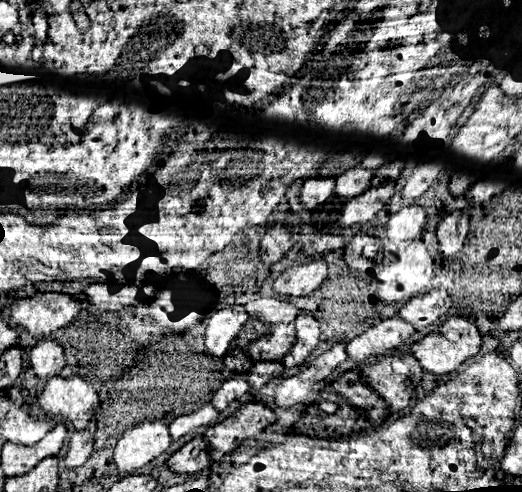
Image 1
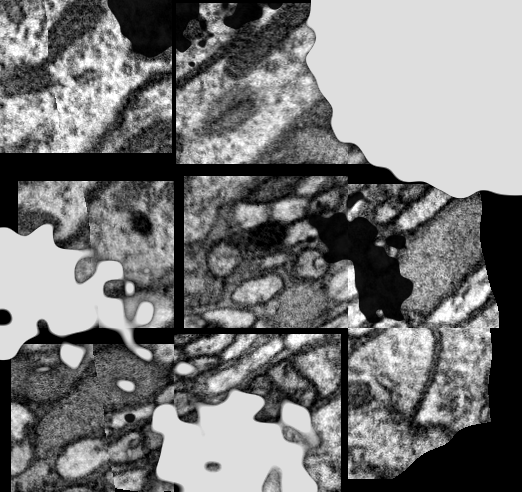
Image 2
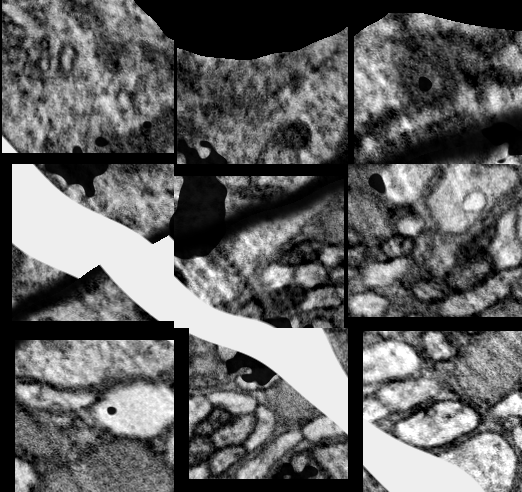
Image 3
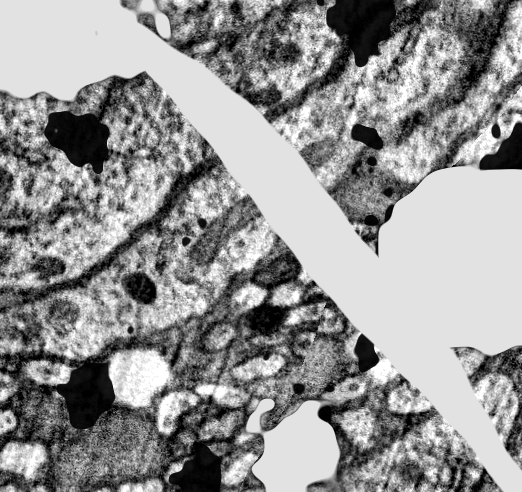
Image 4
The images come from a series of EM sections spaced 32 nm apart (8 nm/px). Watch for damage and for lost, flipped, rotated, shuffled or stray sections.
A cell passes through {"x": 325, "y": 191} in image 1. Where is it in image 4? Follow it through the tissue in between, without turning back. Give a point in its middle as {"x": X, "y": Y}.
{"x": 243, "y": 300}

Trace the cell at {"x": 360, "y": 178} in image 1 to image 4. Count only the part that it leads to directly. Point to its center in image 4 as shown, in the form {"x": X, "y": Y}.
{"x": 285, "y": 295}

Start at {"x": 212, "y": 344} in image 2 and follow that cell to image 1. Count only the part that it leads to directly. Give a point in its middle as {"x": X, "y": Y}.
{"x": 280, "y": 339}

